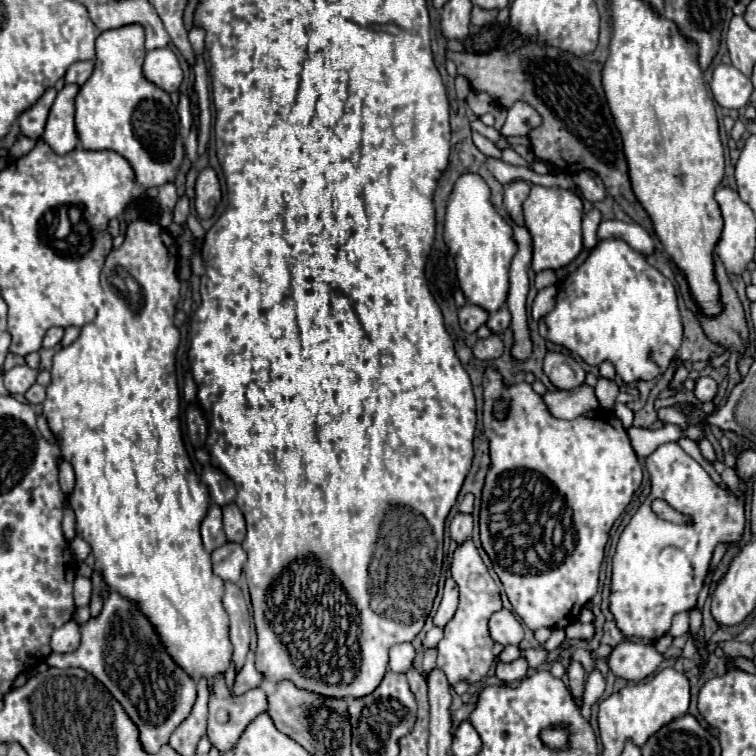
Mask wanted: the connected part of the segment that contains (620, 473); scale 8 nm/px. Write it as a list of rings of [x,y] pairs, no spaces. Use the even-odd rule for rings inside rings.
[[[498,368],[484,370],[484,434],[490,444],[490,470],[482,488],[480,540],[492,560],[492,568],[506,588],[508,600],[530,628],[566,628],[598,592],[598,572],[610,528],[630,504],[640,482],[642,466],[614,412],[598,408],[574,420],[554,418],[530,384],[506,386]],[[498,398],[510,402],[506,420],[494,420],[492,406]]]

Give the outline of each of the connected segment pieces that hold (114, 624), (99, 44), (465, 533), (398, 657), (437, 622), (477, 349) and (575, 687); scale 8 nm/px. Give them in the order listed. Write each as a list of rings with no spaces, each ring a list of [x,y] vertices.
[[[110,592],[100,616],[88,620],[80,632],[82,642],[78,650],[72,654],[50,654],[46,658],[48,666],[84,668],[96,676],[136,724],[144,752],[156,754],[168,742],[174,728],[190,714],[196,700],[196,682],[164,652],[152,624],[136,604],[118,592]]]
[[[116,28],[96,38],[96,66],[92,76],[76,96],[76,134],[84,150],[112,150],[128,160],[134,178],[142,188],[158,188],[176,180],[176,170],[184,162],[184,144],[178,134],[180,118],[170,96],[148,82],[142,74],[144,64],[144,32],[140,28]]]
[[[456,514],[450,522],[450,536],[452,540],[456,540],[456,544],[466,542],[472,536],[472,516]]]
[[[396,644],[390,648],[390,662],[388,668],[392,672],[404,672],[404,668],[408,668],[408,664],[412,664],[414,660],[414,648],[412,644]]]
[[[452,578],[446,580],[446,586],[444,586],[444,596],[442,596],[442,602],[438,606],[438,612],[434,616],[434,626],[440,626],[444,628],[446,622],[454,616],[458,608],[458,588],[456,588],[456,582]]]
[[[492,334],[486,340],[478,340],[474,346],[474,356],[480,360],[496,360],[504,352],[504,342],[498,334]]]
[[[572,662],[568,668],[568,680],[570,680],[570,692],[574,696],[574,702],[582,706],[582,696],[584,696],[584,684],[586,684],[586,672],[578,662]]]

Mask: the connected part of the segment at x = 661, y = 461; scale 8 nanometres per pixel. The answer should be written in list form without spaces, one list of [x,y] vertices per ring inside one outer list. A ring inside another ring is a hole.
[[[678,442],[658,446],[646,458],[646,470],[650,476],[650,496],[622,530],[612,558],[610,612],[626,638],[656,640],[670,630],[670,622],[678,612],[688,612],[696,606],[716,544],[740,540],[744,502],[734,498],[730,490],[714,484],[710,474]],[[656,498],[692,516],[694,524],[682,526],[658,518],[650,508]]]

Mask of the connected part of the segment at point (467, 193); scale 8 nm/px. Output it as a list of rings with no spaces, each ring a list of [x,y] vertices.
[[[464,172],[454,182],[446,204],[444,242],[456,262],[458,282],[464,296],[486,312],[496,312],[504,306],[510,288],[508,270],[518,246],[512,236],[512,226],[496,212],[490,202],[490,188],[476,172]]]

